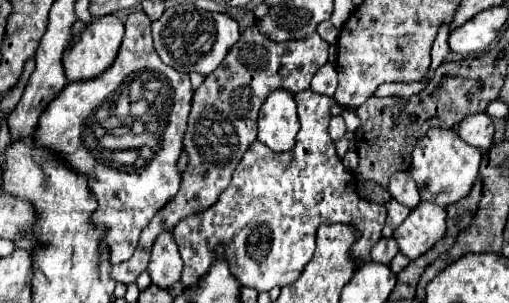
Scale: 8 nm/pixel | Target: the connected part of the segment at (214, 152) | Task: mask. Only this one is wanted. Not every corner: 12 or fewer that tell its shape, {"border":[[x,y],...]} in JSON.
{"border":[[259,21],[195,91],[179,193],[113,265],[127,285],[155,237],[205,211],[257,139],[275,89],[307,89],[319,33],[277,43]]}

